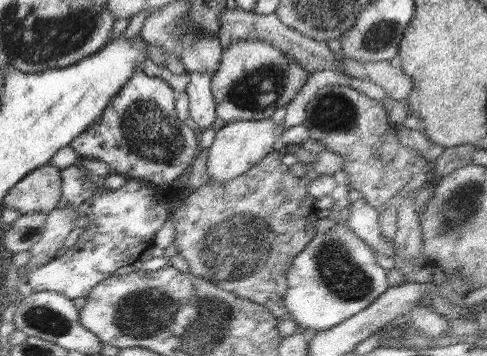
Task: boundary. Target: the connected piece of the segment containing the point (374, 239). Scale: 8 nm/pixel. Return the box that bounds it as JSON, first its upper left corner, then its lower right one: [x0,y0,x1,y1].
[347,198,396,258]

